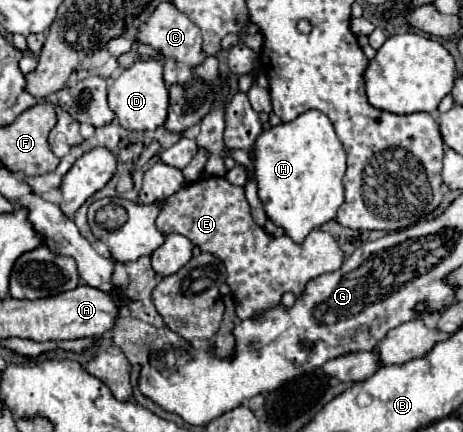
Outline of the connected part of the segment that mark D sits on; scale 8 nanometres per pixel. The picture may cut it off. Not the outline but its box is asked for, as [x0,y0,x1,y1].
[108,60,168,130]

